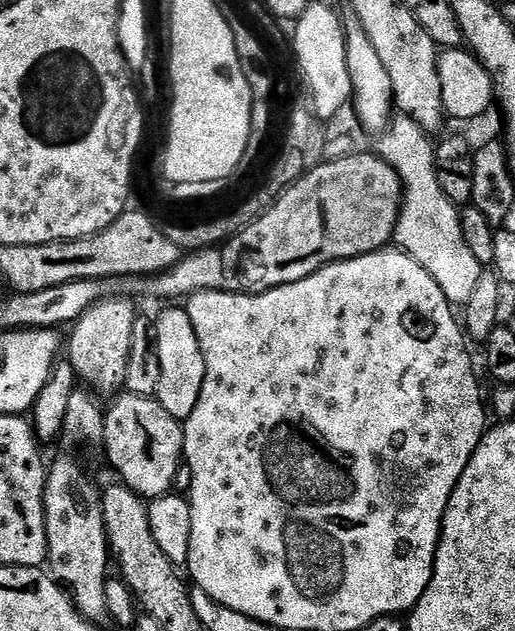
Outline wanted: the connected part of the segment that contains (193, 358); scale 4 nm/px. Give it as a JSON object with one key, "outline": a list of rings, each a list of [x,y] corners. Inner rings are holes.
{"outline":[[[166,305],[163,307],[166,308],[159,313],[158,320],[153,320],[152,323],[152,342],[160,361],[160,385],[156,398],[160,405],[164,405],[164,409],[168,409],[168,413],[172,413],[174,419],[184,421],[192,417],[192,409],[196,409],[196,401],[200,401],[200,389],[204,385],[206,362],[204,353],[200,349],[200,341],[196,341],[196,329],[192,329],[192,321],[188,317],[185,306]]]}

